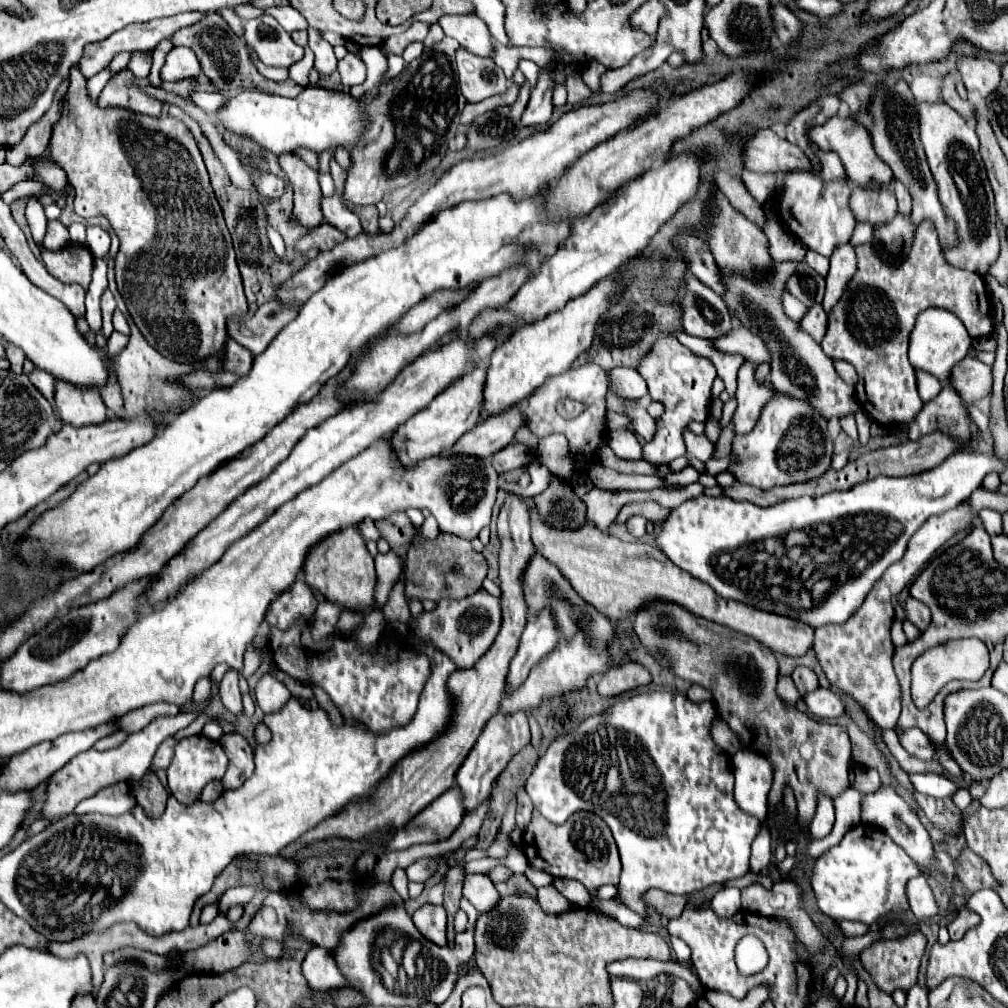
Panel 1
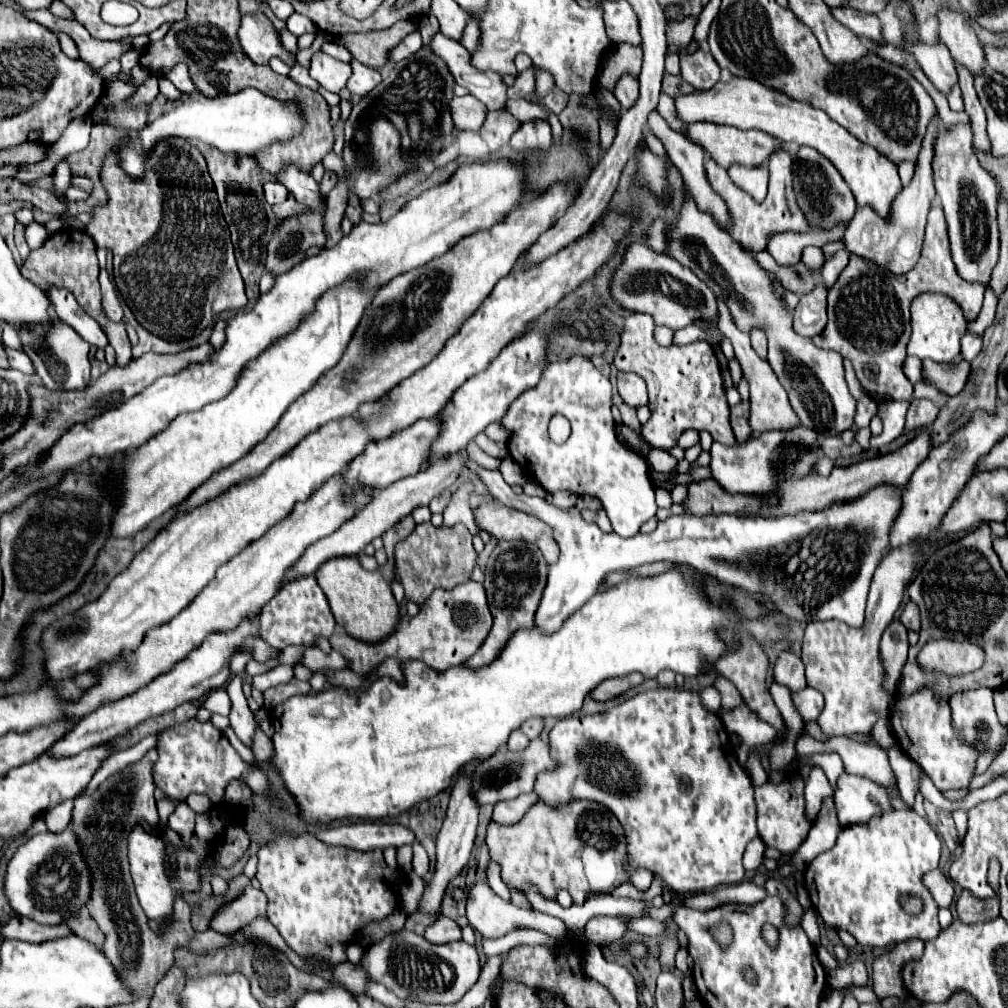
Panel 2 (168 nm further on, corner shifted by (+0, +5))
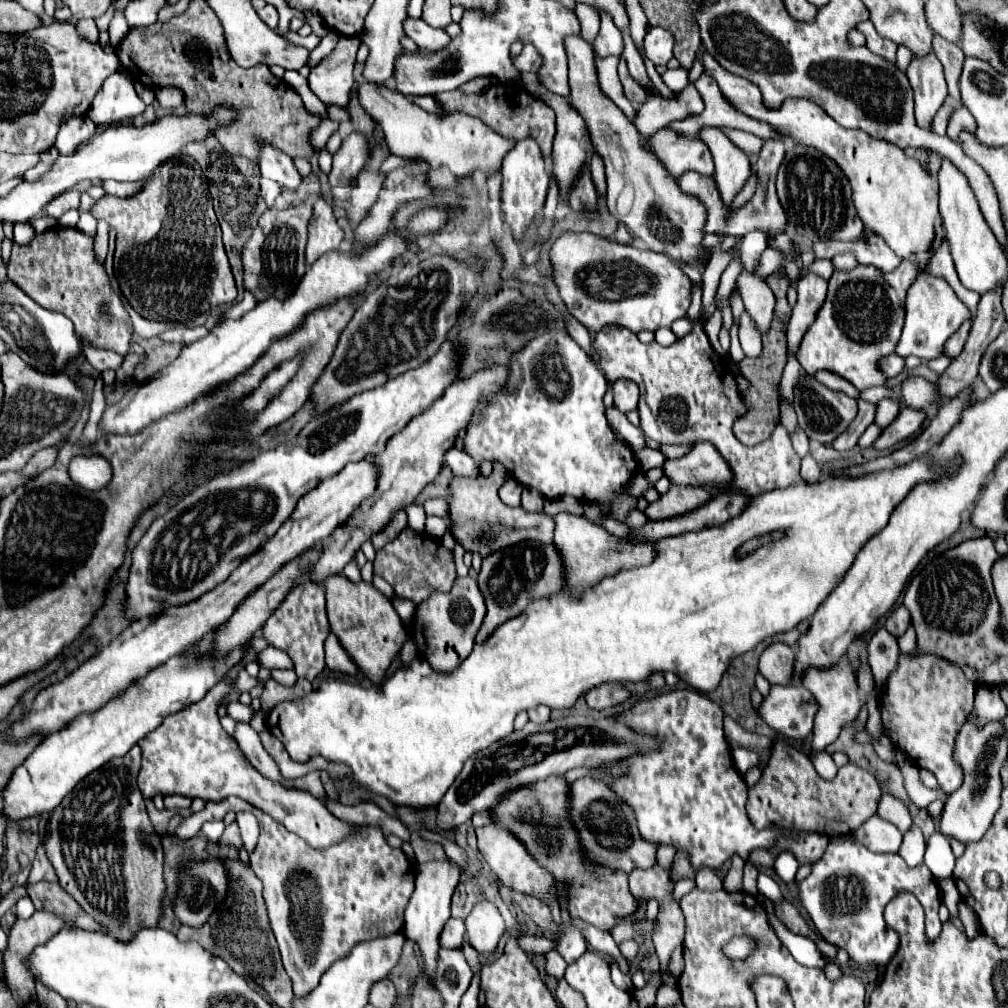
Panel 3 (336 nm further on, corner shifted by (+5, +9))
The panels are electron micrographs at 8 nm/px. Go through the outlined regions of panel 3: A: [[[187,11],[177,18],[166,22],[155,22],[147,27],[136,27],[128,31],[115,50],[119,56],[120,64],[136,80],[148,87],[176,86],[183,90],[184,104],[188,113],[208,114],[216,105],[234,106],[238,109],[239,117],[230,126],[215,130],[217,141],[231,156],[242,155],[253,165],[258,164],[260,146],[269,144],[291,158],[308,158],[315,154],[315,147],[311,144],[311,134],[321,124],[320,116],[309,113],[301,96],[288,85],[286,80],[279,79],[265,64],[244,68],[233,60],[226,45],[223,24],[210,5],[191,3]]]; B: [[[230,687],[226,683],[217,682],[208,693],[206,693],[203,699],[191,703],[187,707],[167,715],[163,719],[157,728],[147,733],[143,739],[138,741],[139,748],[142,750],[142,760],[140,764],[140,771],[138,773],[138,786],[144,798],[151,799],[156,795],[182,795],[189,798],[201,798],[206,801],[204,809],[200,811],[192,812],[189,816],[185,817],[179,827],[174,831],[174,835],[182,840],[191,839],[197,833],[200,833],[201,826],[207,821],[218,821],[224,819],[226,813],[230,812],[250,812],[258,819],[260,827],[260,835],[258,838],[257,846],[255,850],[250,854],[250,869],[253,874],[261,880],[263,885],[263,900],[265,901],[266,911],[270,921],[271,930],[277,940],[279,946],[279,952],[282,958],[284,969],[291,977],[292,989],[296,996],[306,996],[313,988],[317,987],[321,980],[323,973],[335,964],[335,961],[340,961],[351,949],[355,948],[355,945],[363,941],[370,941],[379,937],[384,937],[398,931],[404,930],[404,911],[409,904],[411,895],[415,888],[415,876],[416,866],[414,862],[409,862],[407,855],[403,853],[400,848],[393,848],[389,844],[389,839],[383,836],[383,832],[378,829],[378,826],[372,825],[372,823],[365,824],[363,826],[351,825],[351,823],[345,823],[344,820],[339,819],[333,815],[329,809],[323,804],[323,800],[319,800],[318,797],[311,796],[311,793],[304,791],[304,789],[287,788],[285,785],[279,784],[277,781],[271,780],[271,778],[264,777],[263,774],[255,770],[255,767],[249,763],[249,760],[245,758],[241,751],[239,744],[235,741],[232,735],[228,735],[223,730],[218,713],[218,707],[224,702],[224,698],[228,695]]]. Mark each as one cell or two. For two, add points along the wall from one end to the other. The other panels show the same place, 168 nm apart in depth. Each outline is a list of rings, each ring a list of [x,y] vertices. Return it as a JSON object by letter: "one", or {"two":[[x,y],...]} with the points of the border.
{"A":"one","B":{"two":[[206,802],[230,795],[239,796],[314,848],[330,846],[360,827]]}}

